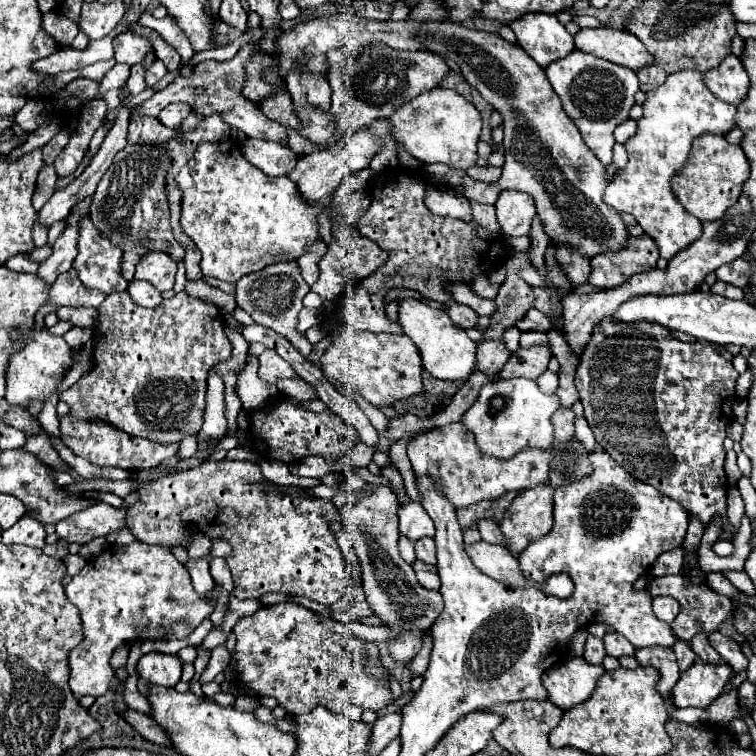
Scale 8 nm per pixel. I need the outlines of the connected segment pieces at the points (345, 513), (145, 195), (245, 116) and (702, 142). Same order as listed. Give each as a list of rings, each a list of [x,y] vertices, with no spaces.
[[[376,486],[374,494],[368,494],[362,502],[342,510],[342,524],[354,542],[356,556],[362,566],[362,588],[366,602],[374,616],[400,636],[388,640],[388,654],[396,664],[410,664],[420,652],[422,638],[430,632],[430,626],[442,612],[440,592],[426,590],[418,584],[416,574],[398,552],[398,500],[386,486]]]
[[[136,144],[122,148],[108,172],[98,182],[90,204],[92,224],[112,242],[122,248],[122,278],[132,282],[134,266],[148,252],[166,252],[174,262],[184,258],[184,248],[176,242],[170,228],[170,210],[164,194],[164,176],[170,168],[170,158],[164,146]]]
[[[246,44],[240,48],[240,52],[232,58],[232,60],[226,60],[226,62],[216,62],[216,60],[208,60],[208,62],[200,62],[192,76],[184,78],[184,76],[178,76],[170,86],[166,86],[164,90],[156,92],[150,100],[142,102],[136,112],[140,116],[158,116],[162,108],[166,108],[168,104],[174,104],[174,102],[184,102],[188,104],[194,114],[200,114],[200,116],[212,116],[212,114],[220,114],[222,120],[226,120],[226,124],[234,126],[234,128],[240,128],[248,138],[260,138],[260,140],[272,140],[272,142],[278,142],[282,146],[286,146],[286,140],[288,140],[288,134],[286,134],[286,128],[278,122],[272,122],[268,120],[260,108],[242,98],[240,90],[242,90],[242,84],[244,84],[244,78],[242,78],[242,72],[244,72],[244,64],[250,60],[250,56],[254,54],[256,46],[254,44]]]
[[[706,134],[694,140],[690,160],[686,160],[686,164],[674,174],[672,192],[684,206],[684,210],[694,214],[700,222],[720,220],[742,194],[742,184],[746,182],[746,176],[750,176],[750,164],[742,148],[728,144],[724,136]]]

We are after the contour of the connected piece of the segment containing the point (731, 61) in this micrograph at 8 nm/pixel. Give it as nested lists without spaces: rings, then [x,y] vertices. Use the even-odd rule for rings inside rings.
[[[734,54],[726,56],[718,68],[704,72],[704,82],[716,98],[730,104],[738,104],[748,92],[748,74]]]

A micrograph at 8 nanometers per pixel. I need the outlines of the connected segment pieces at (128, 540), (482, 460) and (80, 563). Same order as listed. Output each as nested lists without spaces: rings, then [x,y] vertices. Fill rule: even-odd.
[[[122,528],[122,530],[118,530],[118,532],[110,532],[110,534],[106,536],[106,540],[108,540],[110,544],[122,546],[122,544],[132,544],[136,538],[130,534],[128,528]]]
[[[558,408],[558,412],[554,412],[552,416],[552,424],[555,438],[550,450],[522,450],[512,460],[506,462],[496,460],[492,456],[490,458],[482,456],[474,442],[474,436],[460,422],[446,424],[432,432],[414,436],[408,444],[408,458],[412,462],[416,476],[424,476],[424,474],[430,476],[456,508],[470,506],[480,500],[498,498],[504,492],[524,490],[524,488],[532,488],[534,484],[546,482],[548,464],[554,446],[574,436],[574,412],[570,408]]]
[[[68,554],[64,562],[66,562],[66,572],[71,577],[79,574],[82,568],[86,566],[86,560],[80,554]]]

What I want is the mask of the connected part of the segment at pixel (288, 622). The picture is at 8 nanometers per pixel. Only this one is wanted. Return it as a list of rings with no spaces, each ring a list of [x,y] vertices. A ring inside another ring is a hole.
[[[298,604],[262,606],[252,616],[234,626],[238,680],[258,696],[274,696],[286,714],[308,714],[316,706],[342,712],[342,702],[352,702],[362,710],[382,710],[392,704],[392,692],[382,682],[364,672],[364,642],[332,618],[324,618]]]

